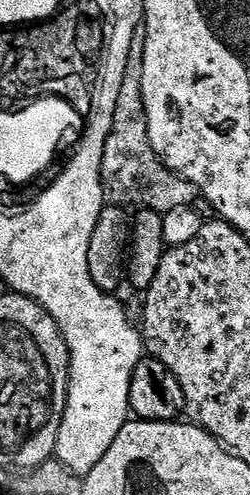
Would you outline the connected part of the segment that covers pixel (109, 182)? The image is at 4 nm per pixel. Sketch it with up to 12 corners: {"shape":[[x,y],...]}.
{"shape":[[145,29],[104,144],[102,185],[115,203],[192,206],[196,184],[169,170],[148,140]]}

